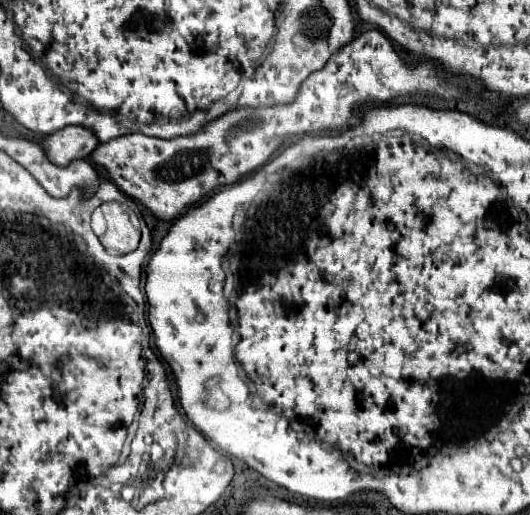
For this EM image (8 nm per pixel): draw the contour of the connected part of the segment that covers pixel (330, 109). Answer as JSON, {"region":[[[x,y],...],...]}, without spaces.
{"region":[[[369,29],[369,31],[361,33],[359,37],[355,37],[351,43],[343,45],[327,61],[327,65],[321,71],[311,73],[301,83],[299,93],[297,93],[295,101],[291,101],[291,103],[269,105],[269,107],[237,107],[237,109],[227,111],[223,117],[219,117],[215,121],[209,121],[207,125],[203,125],[203,131],[197,131],[195,135],[183,135],[183,137],[173,137],[173,139],[157,139],[157,137],[139,135],[139,133],[123,135],[123,137],[111,139],[107,143],[99,143],[91,157],[95,163],[103,165],[109,171],[109,175],[113,177],[115,185],[121,191],[139,199],[145,207],[149,207],[155,213],[155,217],[173,219],[187,205],[197,203],[199,199],[203,199],[207,193],[215,191],[217,187],[231,185],[231,183],[239,181],[239,177],[259,169],[263,163],[267,163],[271,153],[281,143],[285,143],[289,137],[293,137],[297,133],[325,133],[325,131],[333,133],[333,131],[353,127],[359,123],[361,107],[367,101],[389,101],[395,95],[419,93],[419,91],[437,93],[441,97],[457,97],[463,93],[463,89],[459,89],[451,83],[445,83],[445,79],[429,63],[421,63],[421,65],[413,65],[413,67],[409,63],[405,63],[399,57],[399,53],[395,51],[393,43],[381,31]]]}

